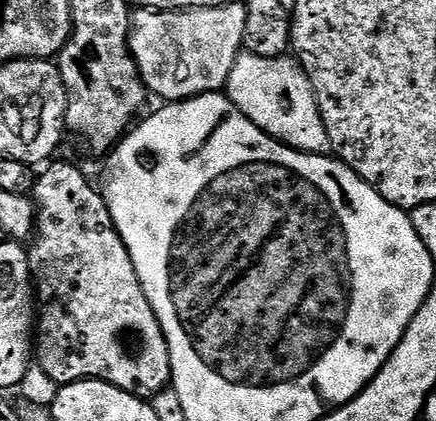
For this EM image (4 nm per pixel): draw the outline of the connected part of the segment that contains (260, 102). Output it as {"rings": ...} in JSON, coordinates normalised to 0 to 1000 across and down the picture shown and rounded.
{"rings":[[[564,124],[550,126],[548,140],[534,152],[534,171],[525,171],[516,221],[530,245],[619,328],[633,328],[656,347],[690,356],[700,366],[750,366],[759,356],[759,335],[722,235],[722,214],[713,207],[713,192],[704,188],[693,157],[674,135],[610,138]]]}

